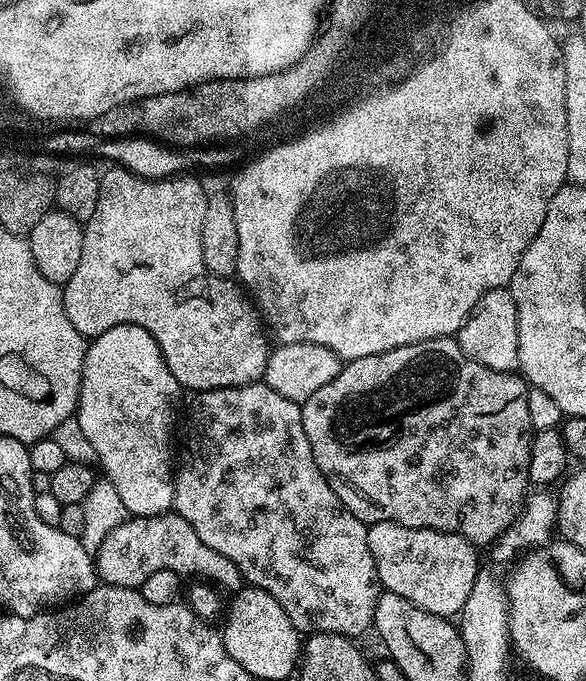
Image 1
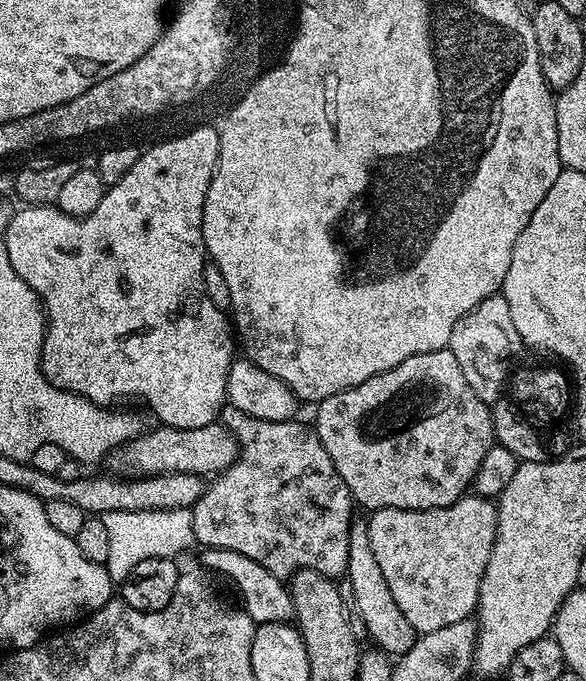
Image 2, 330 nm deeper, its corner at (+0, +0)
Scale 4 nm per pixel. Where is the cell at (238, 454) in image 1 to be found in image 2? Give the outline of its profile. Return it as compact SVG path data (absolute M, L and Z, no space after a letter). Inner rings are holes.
M231 406L223 409L222 423L239 442L240 454L229 468L205 487L198 502L192 505L195 543L204 548L238 550L238 554L254 558L258 566L266 566L270 574L281 578L292 577L299 568L318 570L318 574L340 578L348 571L354 501L318 434L309 425L307 428L298 421L296 418L259 420Z

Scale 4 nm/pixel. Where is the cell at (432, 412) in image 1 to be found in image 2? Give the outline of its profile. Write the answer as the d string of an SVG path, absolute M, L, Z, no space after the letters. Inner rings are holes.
M447 348L406 358L406 362L366 378L358 386L330 394L330 398L319 401L315 408L314 431L322 446L326 446L326 454L330 454L353 501L367 510L448 508L471 489L474 474L496 438L491 407L470 390L458 358Z

